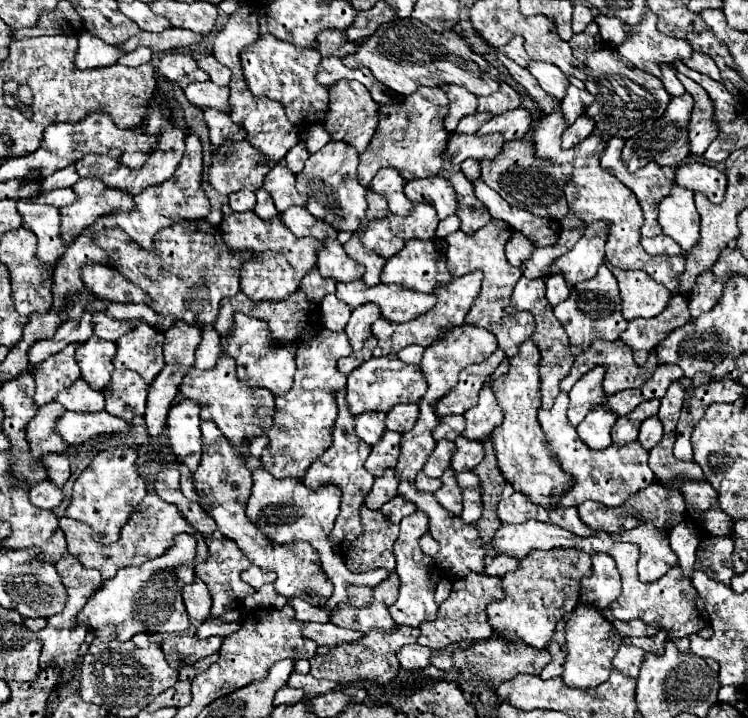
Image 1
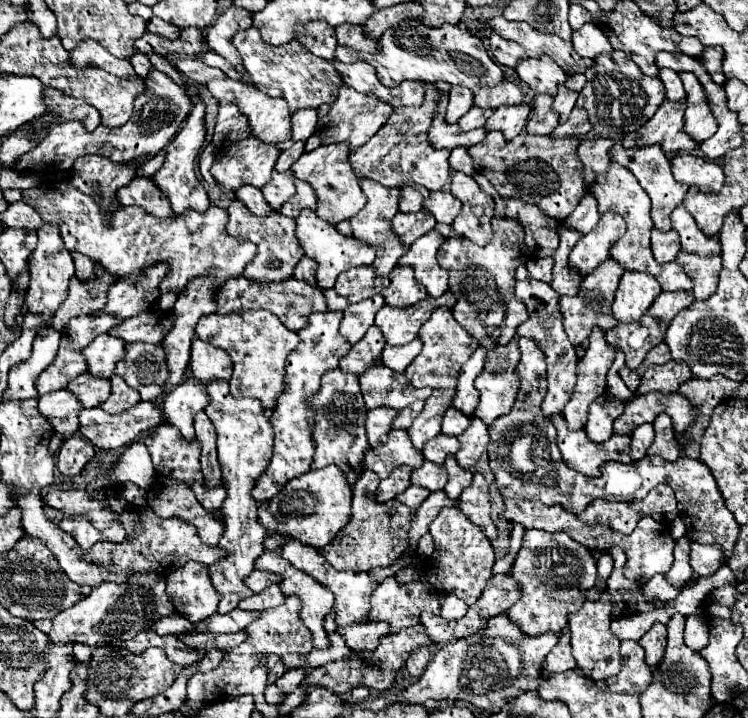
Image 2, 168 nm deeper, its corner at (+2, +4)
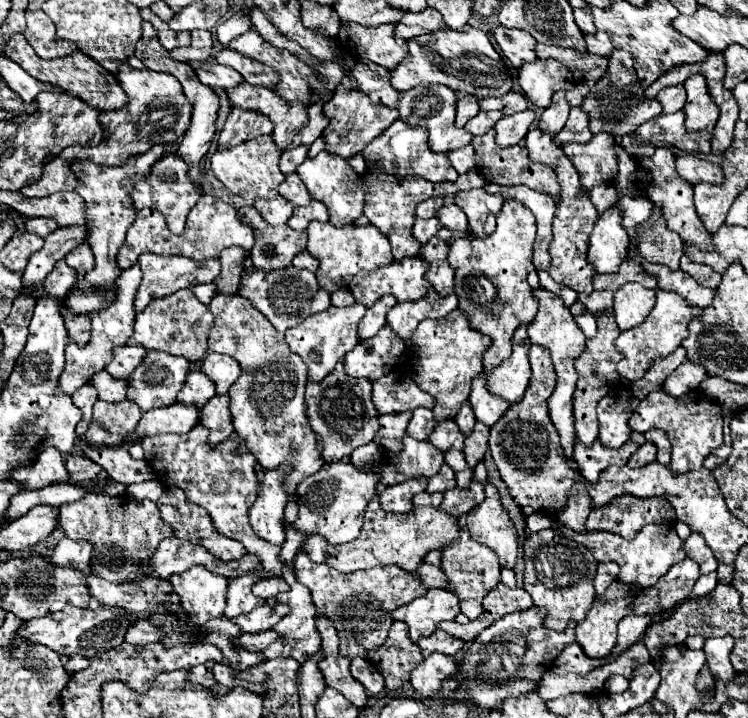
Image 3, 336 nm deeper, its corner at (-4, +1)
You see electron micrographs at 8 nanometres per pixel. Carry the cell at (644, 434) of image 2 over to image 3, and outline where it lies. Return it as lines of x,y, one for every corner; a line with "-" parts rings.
644,443
644,445
630,457
628,465
632,465
632,467
644,467
644,465
648,465
648,463
652,463
652,461
656,461
656,447
654,447
652,443

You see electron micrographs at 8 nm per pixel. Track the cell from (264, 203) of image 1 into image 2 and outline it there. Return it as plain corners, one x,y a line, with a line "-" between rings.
274,172
272,180
262,188
262,194
272,210
280,210
282,202
286,202
286,198
290,198
294,194
292,178
288,174

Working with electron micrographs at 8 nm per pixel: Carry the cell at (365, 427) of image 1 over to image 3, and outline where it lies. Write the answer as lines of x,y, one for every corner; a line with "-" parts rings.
392,413
392,415
380,415
380,429
374,437
374,443
378,445
378,451
386,457
396,457
402,445
402,437
406,435
406,427
412,413

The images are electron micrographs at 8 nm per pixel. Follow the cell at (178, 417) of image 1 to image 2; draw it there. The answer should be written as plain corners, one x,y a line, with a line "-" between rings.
190,378
178,384
162,402
166,422
182,432
182,438
192,442
194,436
194,416
206,408
206,390
198,386
198,380

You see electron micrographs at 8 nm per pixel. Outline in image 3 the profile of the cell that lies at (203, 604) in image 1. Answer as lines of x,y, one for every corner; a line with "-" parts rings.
196,565
184,573
172,575
168,581
180,595
182,607
194,625
200,627
214,617
222,617
226,607
226,577

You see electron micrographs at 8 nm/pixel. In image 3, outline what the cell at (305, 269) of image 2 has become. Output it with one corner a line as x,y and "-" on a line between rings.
308,251
298,253
298,255
294,257
292,265
294,265
296,269
308,269
308,271
316,271
316,269
318,269
318,261
316,261
316,257
312,257

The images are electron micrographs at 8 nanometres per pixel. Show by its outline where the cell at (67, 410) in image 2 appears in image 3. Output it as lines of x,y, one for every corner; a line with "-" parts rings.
90,383
82,385
82,387
72,395
74,405
82,411
82,419
80,419
80,425
78,425
78,435
84,435
86,429
88,429
88,425
90,425
90,421
92,421
92,405
96,403
96,399
98,399
98,393
96,393
96,389
94,389

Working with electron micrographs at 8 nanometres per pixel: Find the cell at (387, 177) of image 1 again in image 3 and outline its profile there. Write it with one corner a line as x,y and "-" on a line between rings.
428,199
416,207
416,217
418,219
430,219
436,215
436,211
442,207
442,199

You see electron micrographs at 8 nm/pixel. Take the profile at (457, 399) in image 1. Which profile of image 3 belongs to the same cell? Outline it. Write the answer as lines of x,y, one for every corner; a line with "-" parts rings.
480,373
480,377
476,377
476,381
472,383
470,403
472,403
472,409
476,413
476,419
488,427
492,427
502,417
502,413
508,409
506,399
496,397
488,391
484,373

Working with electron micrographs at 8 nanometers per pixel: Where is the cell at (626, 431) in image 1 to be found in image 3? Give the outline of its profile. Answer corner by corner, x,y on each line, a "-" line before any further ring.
656,389
646,399
640,401
640,405
636,407
636,411
630,417
630,427
640,433
646,433
650,429
660,429
660,431
668,433
668,439
672,445
670,469
674,473
688,473
688,471
700,469
702,461
716,447
720,447
724,443
722,409
716,401
712,401
712,397
708,397
702,391
692,391
692,393
686,393
684,397
676,399
662,389

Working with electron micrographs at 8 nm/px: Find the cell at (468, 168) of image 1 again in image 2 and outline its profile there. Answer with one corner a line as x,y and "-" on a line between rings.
454,148
454,150
452,150
452,154
450,154
450,166
452,166
454,170
460,170
460,172
468,174
468,176
474,174
472,158
470,158
470,154
468,154
466,148

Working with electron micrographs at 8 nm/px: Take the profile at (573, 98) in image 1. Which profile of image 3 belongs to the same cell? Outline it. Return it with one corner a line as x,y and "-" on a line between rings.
562,91
554,93
552,105
542,111
542,117
538,121
538,129
544,133
556,135
564,127
564,121
568,119
568,111
570,111
570,105
568,105
564,93

